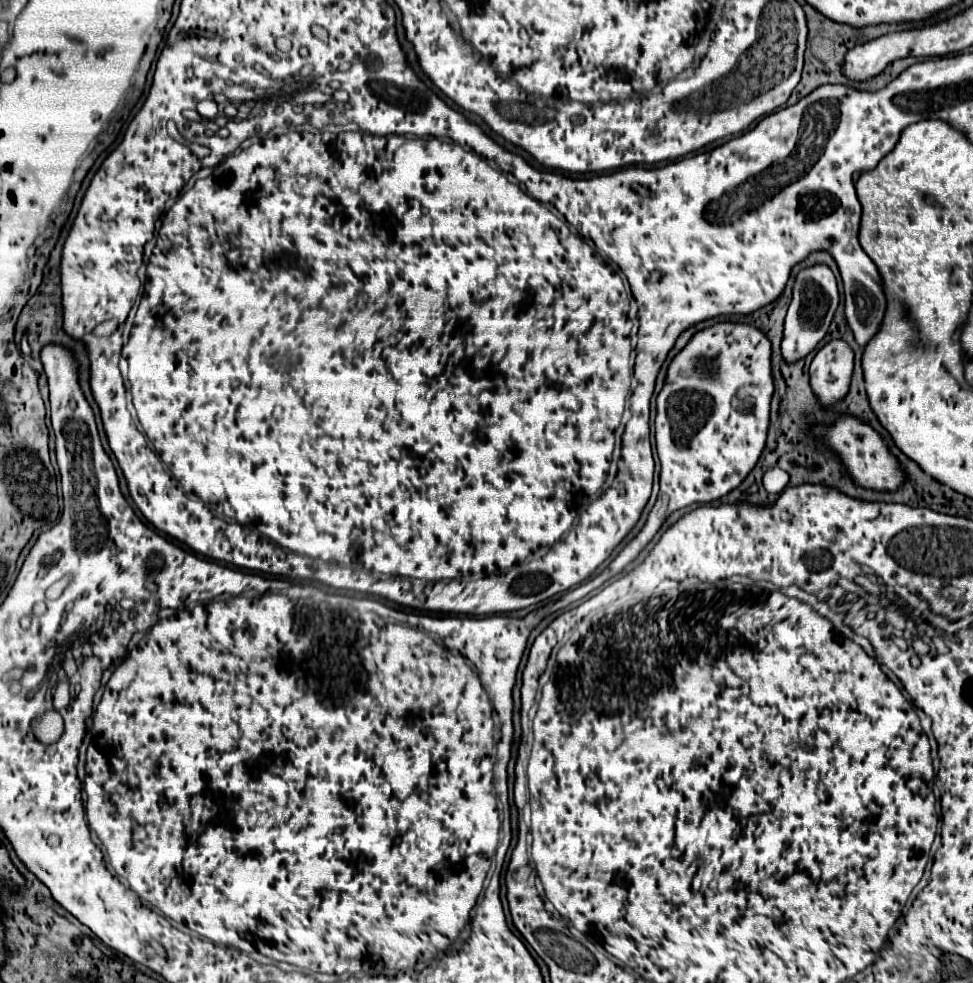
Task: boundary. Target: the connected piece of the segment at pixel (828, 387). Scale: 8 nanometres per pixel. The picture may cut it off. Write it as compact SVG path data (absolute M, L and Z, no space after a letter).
M831 339L815 355L809 375L815 395L827 407L845 397L853 373L853 349L843 339Z

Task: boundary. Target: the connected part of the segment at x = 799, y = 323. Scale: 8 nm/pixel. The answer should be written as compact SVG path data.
M819 263L805 267L803 271L797 273L793 285L793 299L785 319L783 343L781 343L781 351L787 361L797 361L815 349L815 345L825 337L837 305L839 305L839 289L837 289L837 279L829 269L829 265Z

